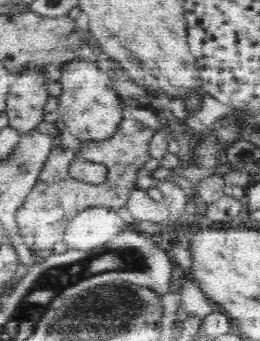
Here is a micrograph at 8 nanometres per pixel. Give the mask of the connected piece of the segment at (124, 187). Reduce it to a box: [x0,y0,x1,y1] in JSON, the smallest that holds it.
[16,118,155,252]

